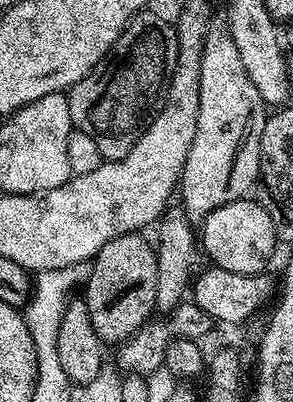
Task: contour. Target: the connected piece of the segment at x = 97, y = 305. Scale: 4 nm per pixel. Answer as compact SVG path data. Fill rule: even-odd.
M145 234L121 235L104 249L100 249L90 263L90 276L84 285L84 298L92 329L103 344L121 345L133 337L146 323L151 322L156 311L155 248L145 239Z

